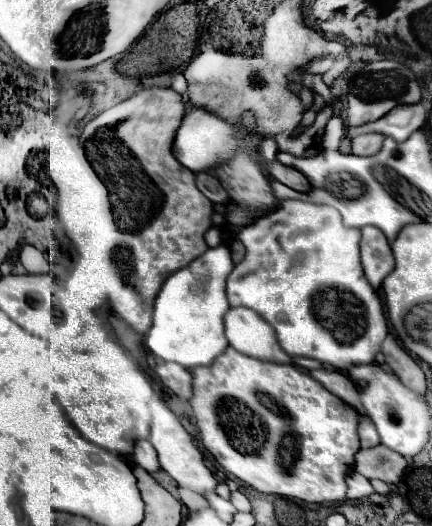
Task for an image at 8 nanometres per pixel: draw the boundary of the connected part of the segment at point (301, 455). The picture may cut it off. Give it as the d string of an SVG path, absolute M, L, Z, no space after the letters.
M229 346L211 366L193 370L191 406L203 446L227 472L253 486L257 492L315 504L345 500L345 476L355 464L355 454L359 450L359 414L305 370L293 364L263 362Z

